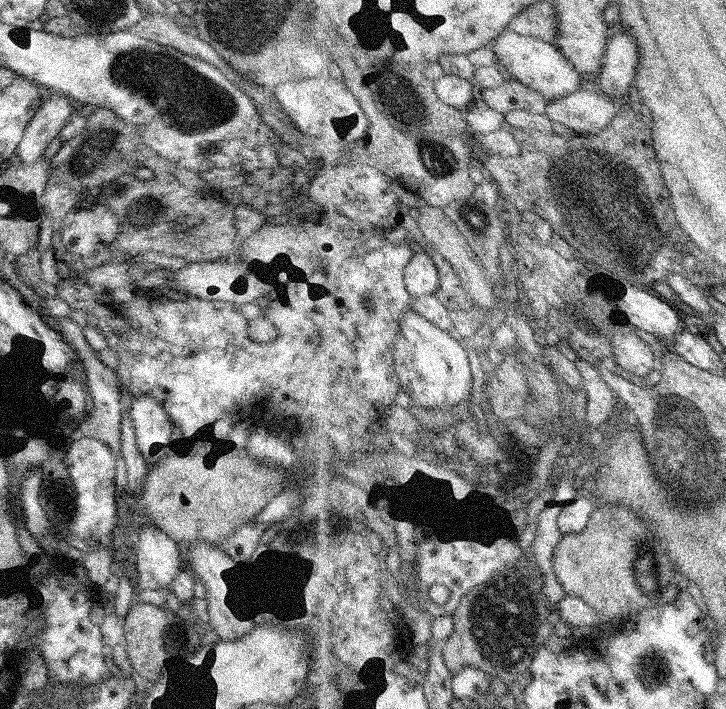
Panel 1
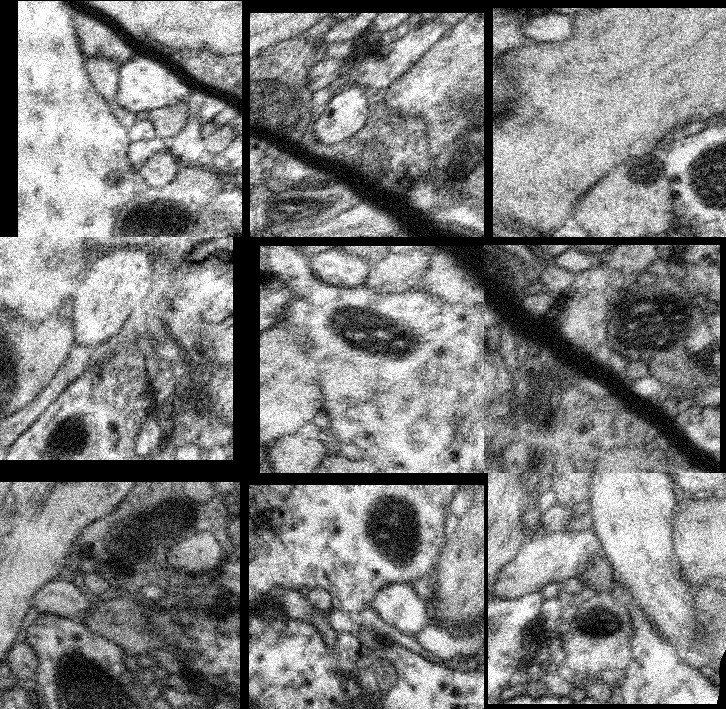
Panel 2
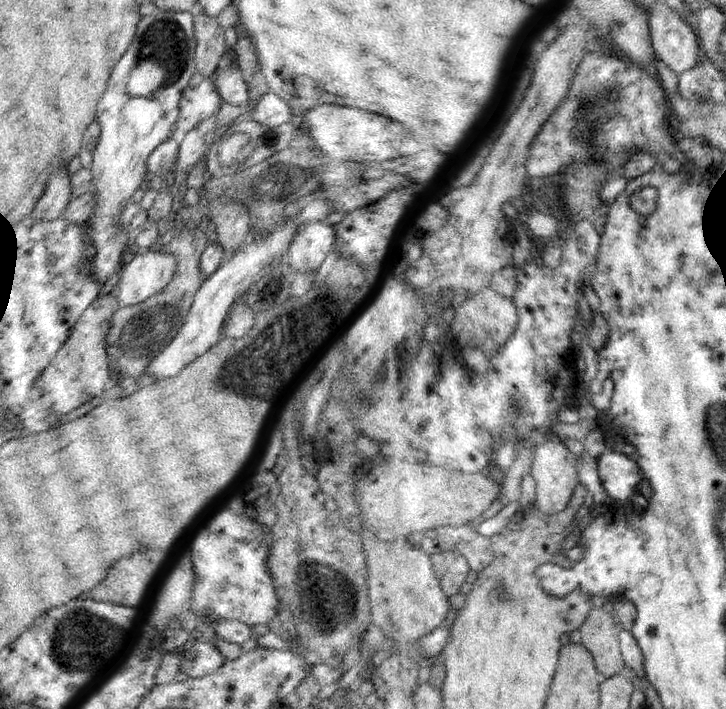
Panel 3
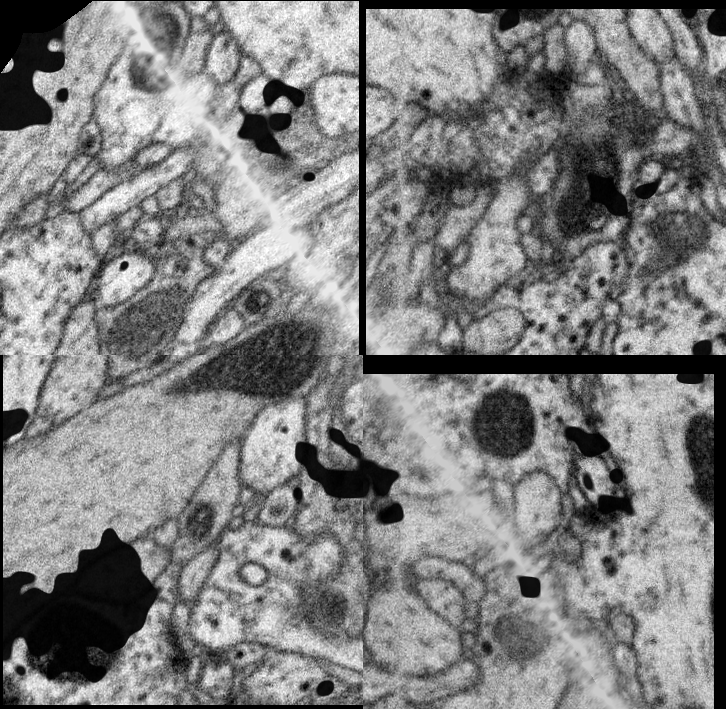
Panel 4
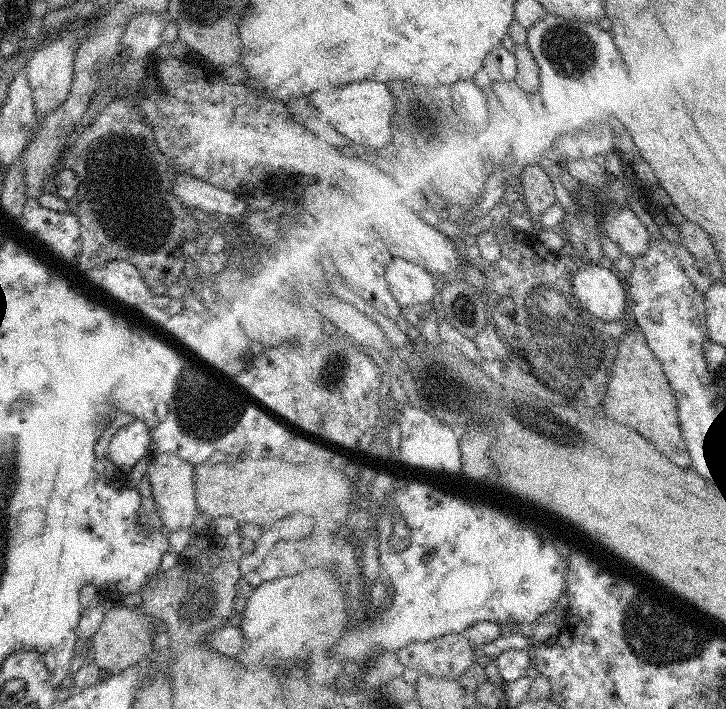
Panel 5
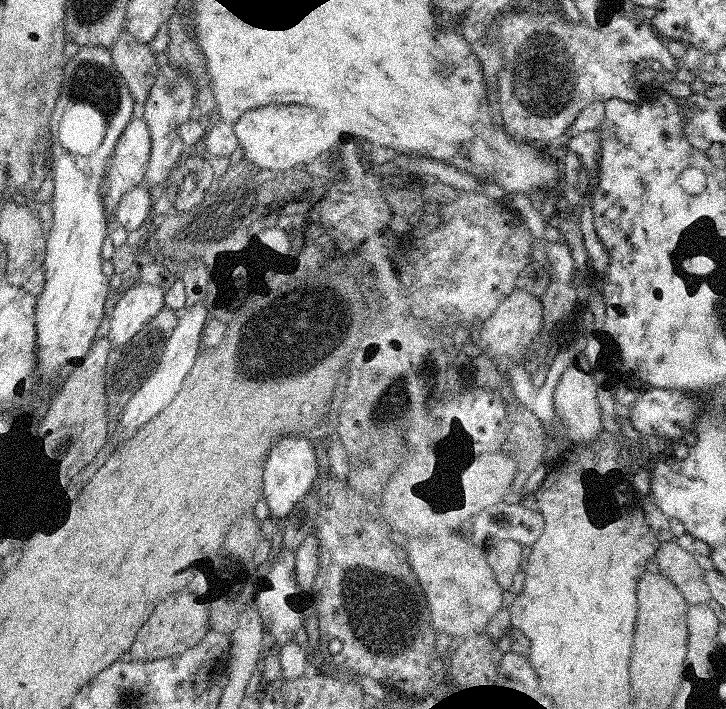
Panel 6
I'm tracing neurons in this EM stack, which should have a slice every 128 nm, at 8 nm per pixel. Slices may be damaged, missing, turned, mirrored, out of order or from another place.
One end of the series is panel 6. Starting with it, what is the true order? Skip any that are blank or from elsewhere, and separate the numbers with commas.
6, 3, 4, 5, 2, 1

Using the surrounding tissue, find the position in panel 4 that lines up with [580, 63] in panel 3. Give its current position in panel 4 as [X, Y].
[591, 78]

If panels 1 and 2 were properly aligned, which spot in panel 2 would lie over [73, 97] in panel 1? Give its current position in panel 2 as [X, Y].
[58, 577]

